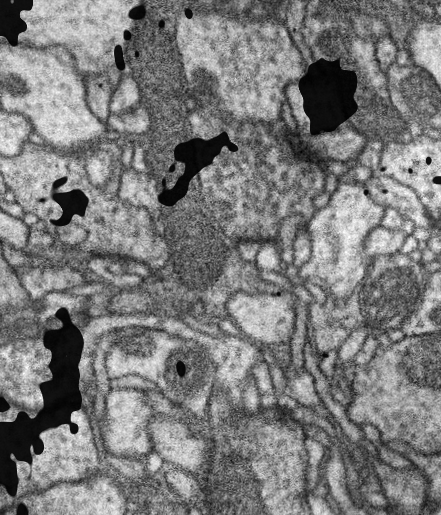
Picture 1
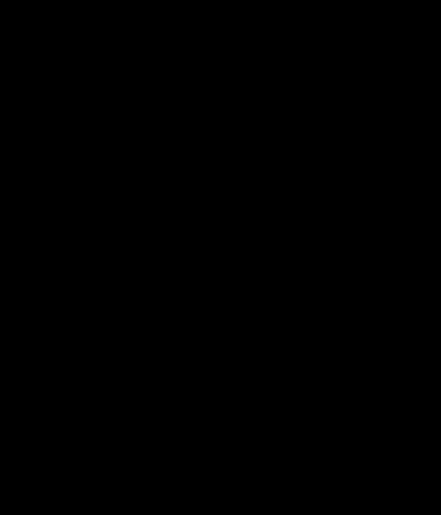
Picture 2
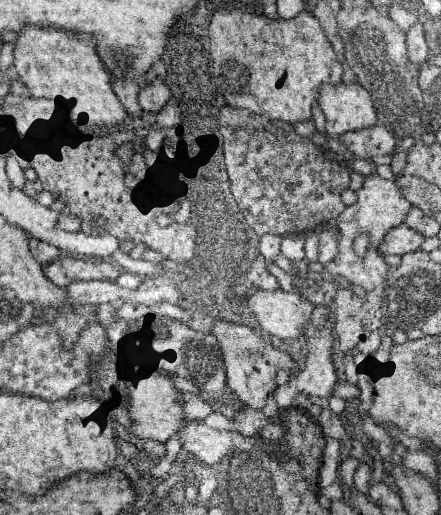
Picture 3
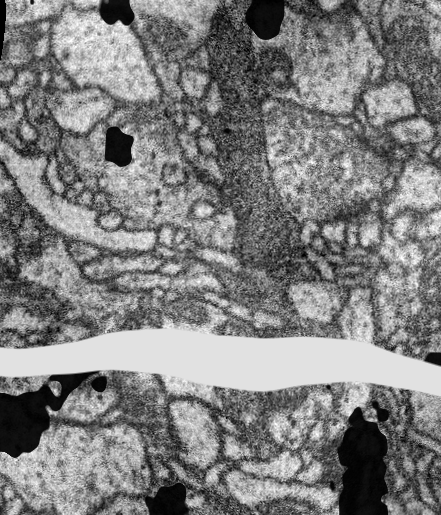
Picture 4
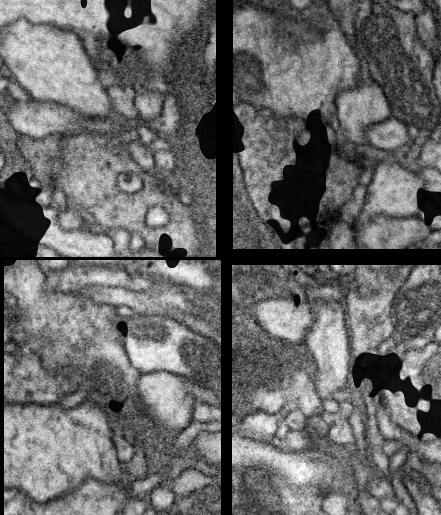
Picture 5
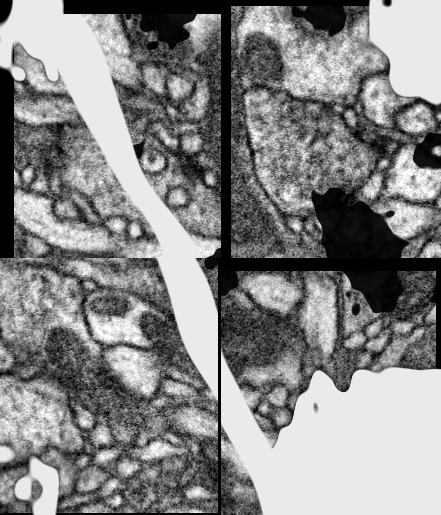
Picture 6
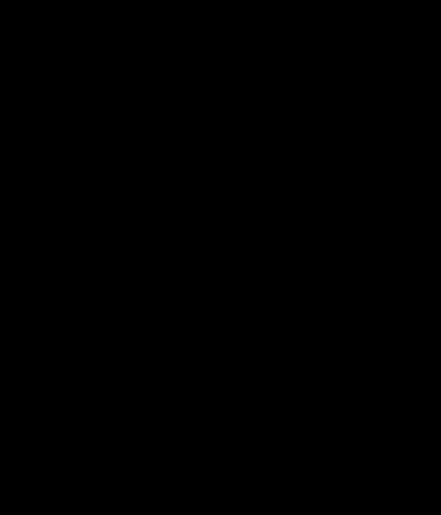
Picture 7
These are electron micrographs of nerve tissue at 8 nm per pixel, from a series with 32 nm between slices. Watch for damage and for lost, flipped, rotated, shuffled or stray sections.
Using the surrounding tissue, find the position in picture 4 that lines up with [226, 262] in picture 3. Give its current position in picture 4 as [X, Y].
[265, 251]

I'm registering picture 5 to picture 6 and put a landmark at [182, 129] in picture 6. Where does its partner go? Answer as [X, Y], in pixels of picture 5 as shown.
[155, 149]

